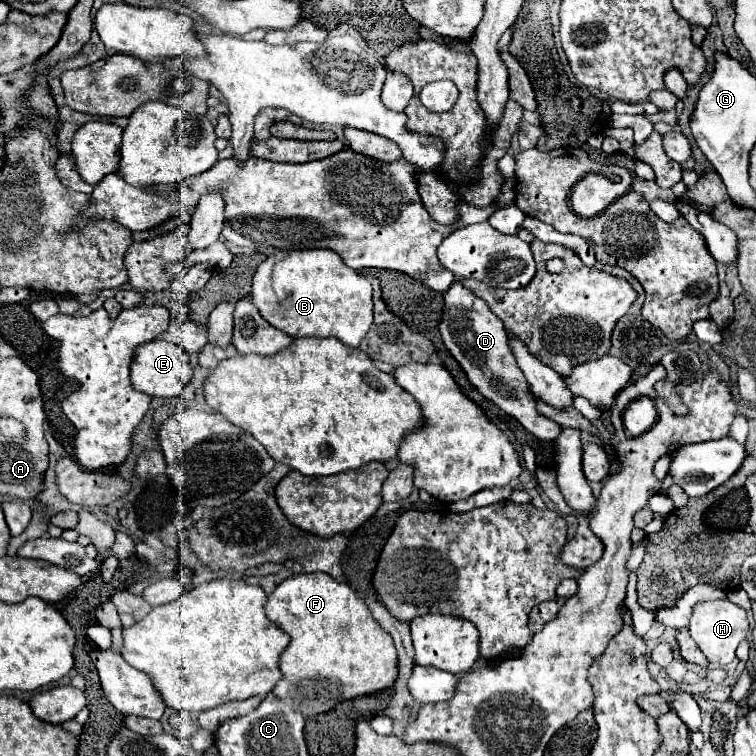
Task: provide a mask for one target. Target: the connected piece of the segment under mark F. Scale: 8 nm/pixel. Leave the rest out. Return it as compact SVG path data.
M300 573L276 585L264 605L266 617L290 635L290 645L280 657L284 677L278 681L274 695L304 717L330 711L336 703L366 695L370 691L386 689L398 675L398 655L390 633L386 633L370 615L366 603L346 585L332 579L328 573Z

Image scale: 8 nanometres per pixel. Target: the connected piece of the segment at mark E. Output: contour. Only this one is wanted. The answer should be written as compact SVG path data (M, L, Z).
M154 339L154 341L142 343L136 347L134 359L130 365L130 377L132 377L134 389L144 391L152 397L174 399L174 397L180 397L182 389L190 383L192 367L190 367L188 355L184 353L184 349L180 349L180 345L170 343L170 341L162 341L162 339Z

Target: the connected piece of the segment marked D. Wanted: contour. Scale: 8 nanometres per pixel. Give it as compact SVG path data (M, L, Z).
M456 277L450 289L444 293L444 317L440 323L440 335L450 351L450 355L466 371L470 383L492 403L496 403L504 413L512 415L522 423L532 435L542 441L554 441L562 433L562 425L536 413L536 403L530 393L530 385L524 381L516 359L506 343L506 329L502 321L490 311L490 307L472 293L472 289L462 285L462 279Z

